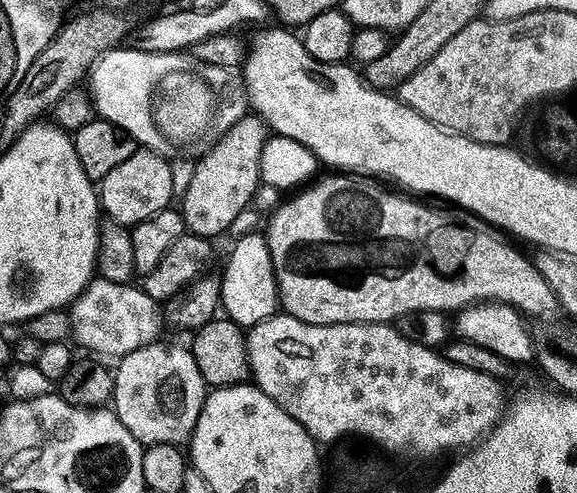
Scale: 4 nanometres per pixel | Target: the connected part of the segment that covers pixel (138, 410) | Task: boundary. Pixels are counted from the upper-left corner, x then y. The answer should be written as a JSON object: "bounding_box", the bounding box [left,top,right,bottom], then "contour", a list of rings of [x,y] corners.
{"bounding_box":[112,340,207,448],"contour":[[[158,340],[122,353],[121,363],[113,370],[112,409],[127,432],[145,448],[188,443],[207,393],[192,349],[185,347],[184,350],[165,341]]]}

